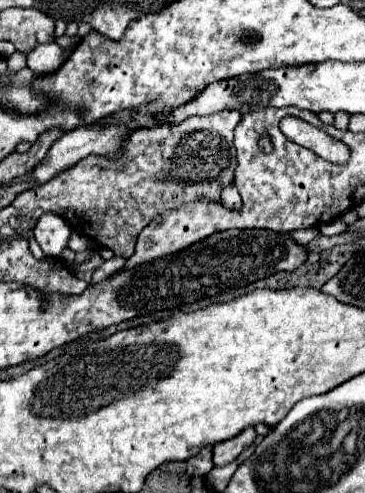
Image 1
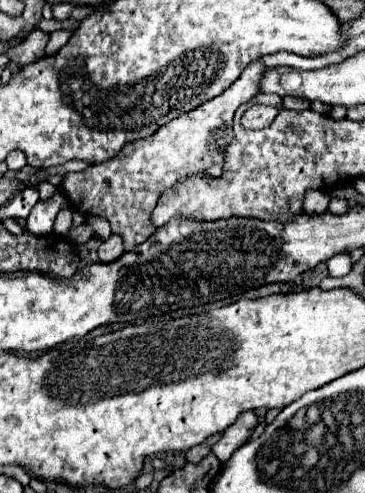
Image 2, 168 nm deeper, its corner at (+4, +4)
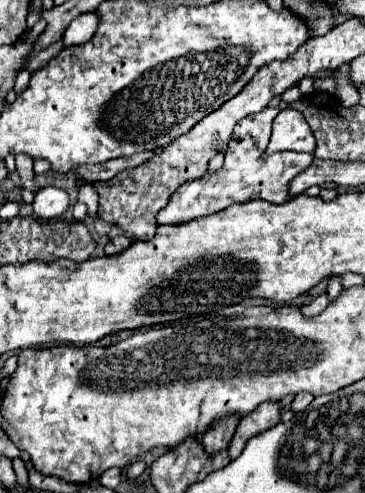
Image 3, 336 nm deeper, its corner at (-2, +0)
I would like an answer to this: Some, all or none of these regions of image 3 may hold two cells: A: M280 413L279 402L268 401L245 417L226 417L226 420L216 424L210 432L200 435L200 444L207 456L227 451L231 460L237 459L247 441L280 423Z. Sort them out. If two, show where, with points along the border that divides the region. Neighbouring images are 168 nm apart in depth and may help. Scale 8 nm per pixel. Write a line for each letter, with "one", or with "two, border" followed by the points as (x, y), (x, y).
A: two, border (240, 418), (232, 434), (226, 450)

